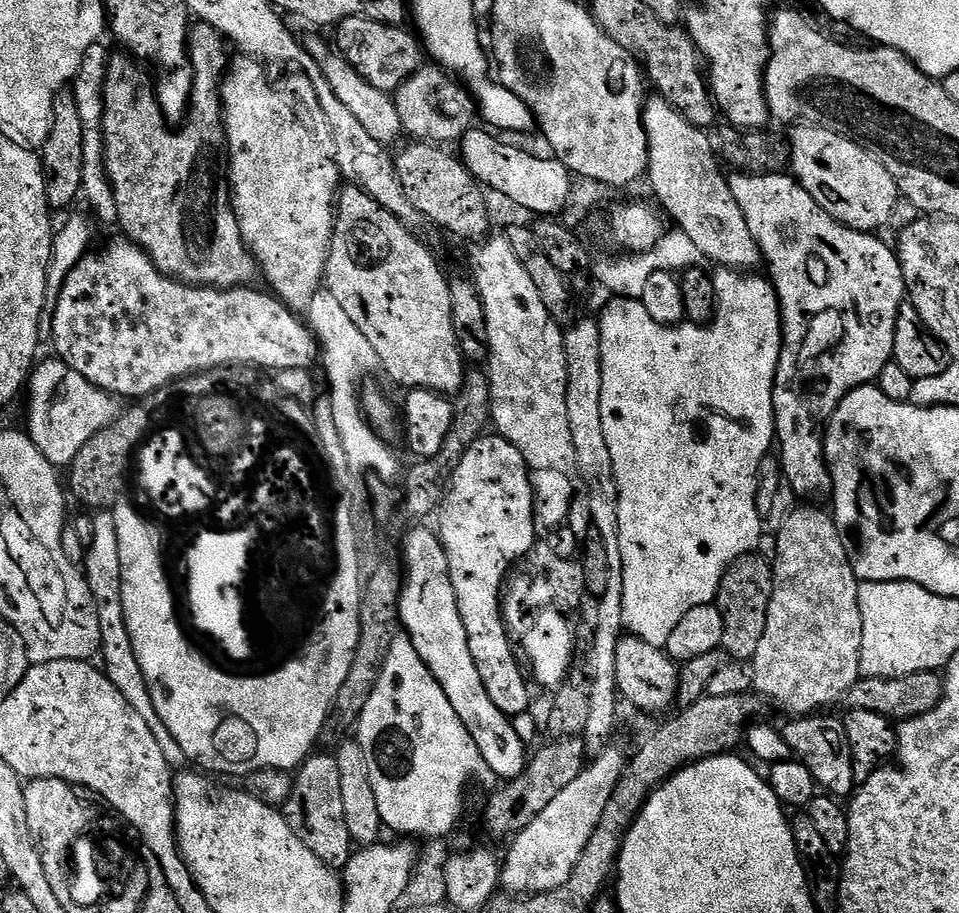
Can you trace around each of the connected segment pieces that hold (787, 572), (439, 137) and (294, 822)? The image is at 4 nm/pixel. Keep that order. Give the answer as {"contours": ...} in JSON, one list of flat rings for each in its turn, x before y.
{"contours":[[[797,505,786,518,783,526,776,532,776,558,773,557,772,581,774,590,771,592,770,607,767,610,765,633,758,649,756,649,751,662,754,666,754,690,771,703,776,702,790,716,815,715,825,711,826,708,847,695,849,689,861,679,860,662,862,646,862,614,858,606,858,590,860,581,854,574,848,551,845,548,844,538,837,528,835,517,827,510,816,506]],[[432,62,406,78,396,89,394,99,403,131,420,142,451,145,451,140,459,141,473,128,475,120,472,119,478,116,478,105,467,87,453,73]],[[332,754,316,755,309,755,295,773,292,793,282,811,310,854,317,856,327,868,343,870,354,851,352,832,348,829,348,808,344,805,344,780,340,777,340,764]]]}

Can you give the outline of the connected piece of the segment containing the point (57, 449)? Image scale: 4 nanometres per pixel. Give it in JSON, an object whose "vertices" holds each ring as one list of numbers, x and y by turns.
{"vertices":[[59,358,51,359,41,359,33,367,31,376,28,377,26,385,28,425,26,425,26,431,28,437,34,442,34,446,38,446,38,450,42,450,44,457,56,469,64,470,74,463,78,452,82,450,82,446,85,446,86,442,94,438,103,428,110,427,115,422,116,418,120,416,122,408,116,405,119,404,117,397,113,396,111,392,104,392,100,388,95,388,90,382,86,382,86,378,82,378,82,374,78,374,78,370,71,368,66,361]]}

